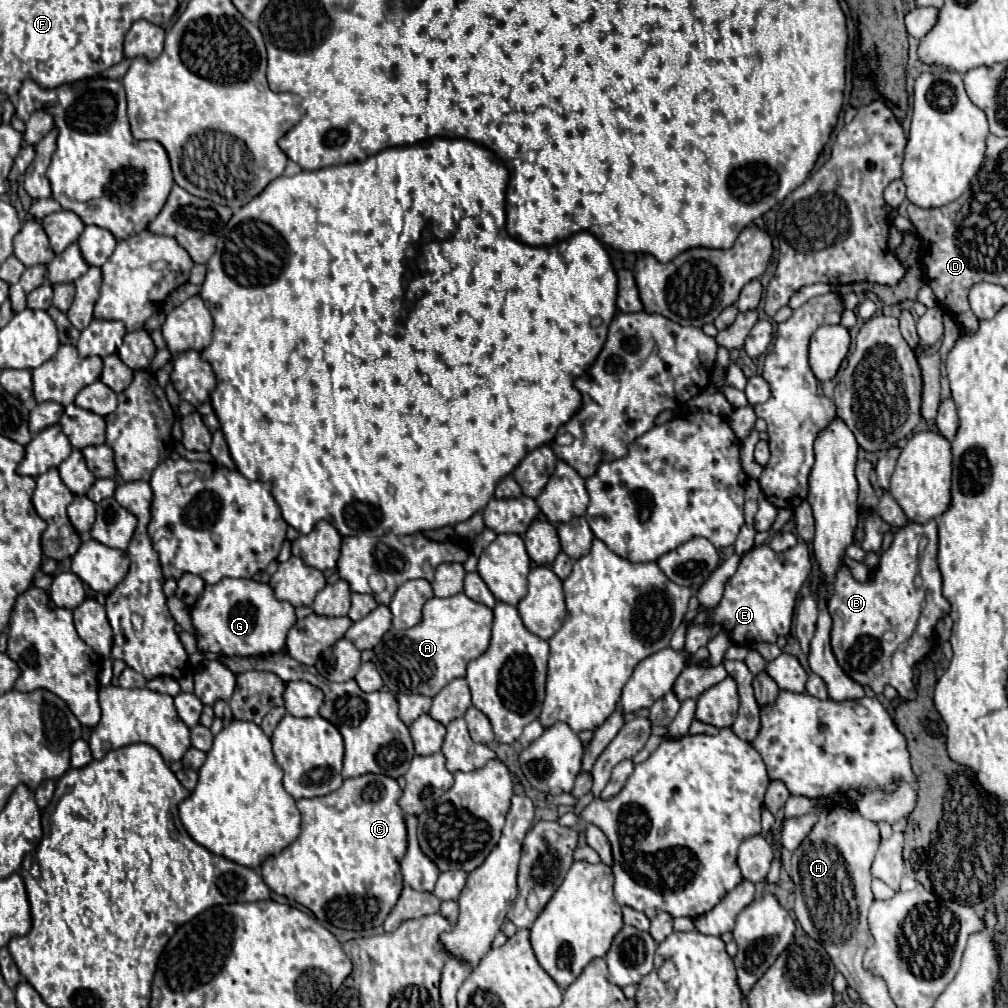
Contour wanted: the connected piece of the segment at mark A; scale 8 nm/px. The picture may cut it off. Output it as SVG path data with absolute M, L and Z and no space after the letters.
M464 593L446 597L446 599L432 597L426 601L426 605L422 609L422 621L416 627L406 629L406 631L390 629L382 637L382 641L374 647L372 663L378 667L382 681L384 681L384 687L390 693L394 693L394 695L418 693L418 695L434 697L452 679L466 675L468 661L476 659L478 655L482 655L486 651L486 647L490 643L490 631L492 631L492 609L488 609L486 605L480 605L472 599L468 599Z

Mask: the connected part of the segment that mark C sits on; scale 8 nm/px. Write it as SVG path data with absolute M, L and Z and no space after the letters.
M368 773L368 775L360 775L360 777L352 777L352 779L346 779L344 785L324 797L312 797L312 799L298 799L296 801L296 807L302 815L302 831L298 835L298 839L286 847L284 851L280 851L278 855L266 859L260 867L260 873L262 873L262 879L264 883L278 895L284 895L304 907L308 907L320 921L328 921L332 923L334 927L340 927L340 929L354 929L354 931L360 931L360 929L372 929L372 927L380 927L384 923L384 919L388 917L388 913L392 911L392 907L396 905L398 897L400 897L400 891L402 891L402 875L400 875L400 859L404 857L406 853L406 823L404 823L404 813L398 805L398 799L400 799L400 793L402 789L398 787L396 779L392 777L386 777L386 775L374 775L374 773Z

